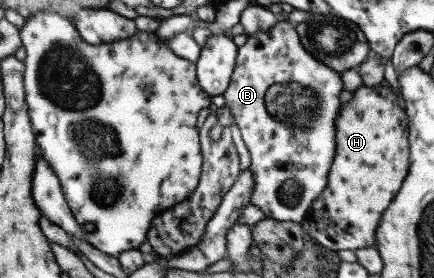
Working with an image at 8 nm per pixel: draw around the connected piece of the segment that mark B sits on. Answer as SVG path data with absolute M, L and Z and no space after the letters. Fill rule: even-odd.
M284 16L279 17L271 29L264 29L252 35L248 35L244 44L237 47L230 83L222 93L222 97L224 98L223 105L230 110L233 123L238 127L242 141L250 155L249 168L252 170L254 185L249 203L259 207L264 212L266 218L277 219L278 221L291 221L300 224L302 219L306 216L307 209L310 207L310 202L319 194L319 191L324 189L326 174L328 173L328 168L330 167L334 155L335 117L336 114L339 113L342 105L340 100L338 100L338 93L342 90L340 72L334 71L312 58L312 55L302 47L294 24L287 21Z

